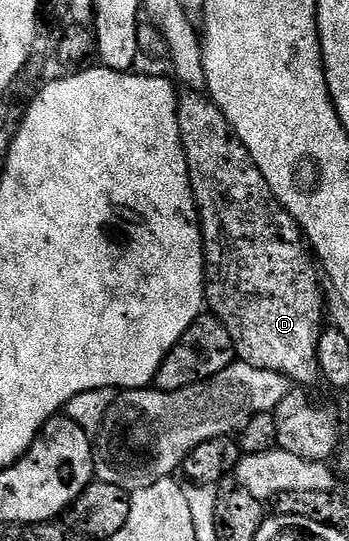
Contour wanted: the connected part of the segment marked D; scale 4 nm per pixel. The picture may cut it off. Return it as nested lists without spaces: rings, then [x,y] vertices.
[[[201,93],[182,94],[177,105],[177,120],[182,145],[189,143],[185,160],[193,159],[189,184],[197,183],[201,203],[205,203],[205,220],[200,224],[204,232],[205,297],[213,295],[212,303],[217,303],[217,310],[212,314],[221,311],[221,315],[225,315],[221,324],[229,323],[226,331],[228,334],[233,331],[229,336],[231,341],[237,339],[233,347],[241,347],[241,354],[236,358],[239,360],[245,355],[241,362],[249,359],[247,365],[257,363],[255,369],[278,371],[297,385],[318,382],[317,342],[323,330],[323,296],[319,275],[301,228],[284,207],[273,207],[273,203],[265,199],[261,183],[257,183],[253,171],[249,171],[245,151],[233,143],[233,129],[212,99]]]

